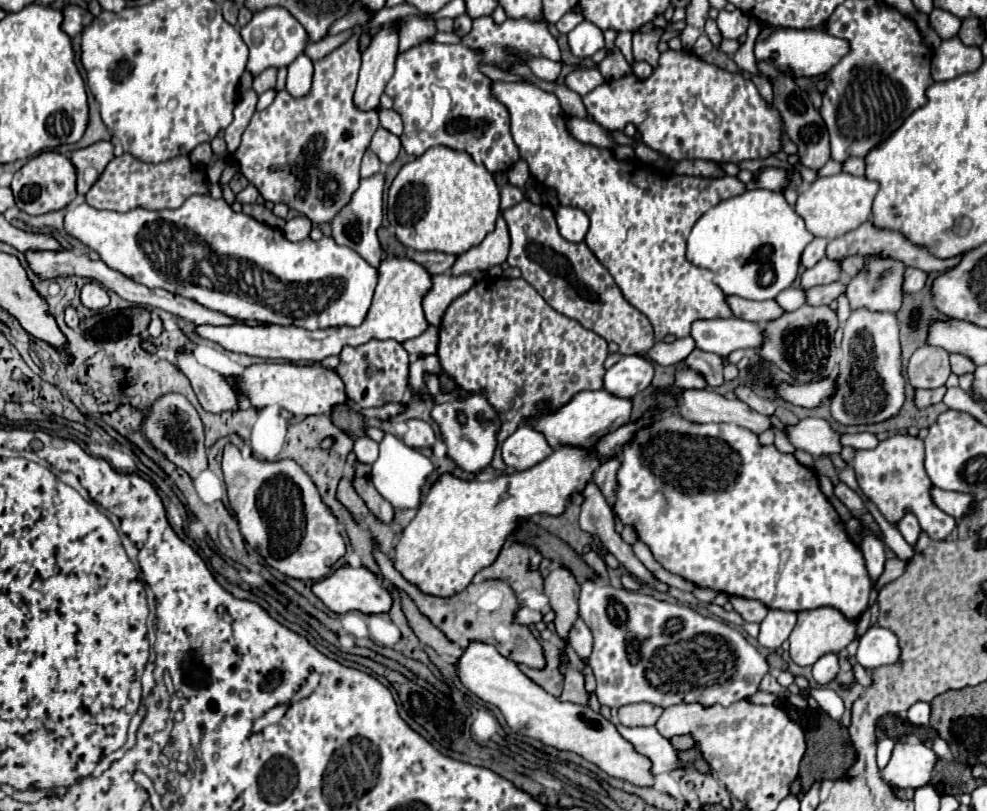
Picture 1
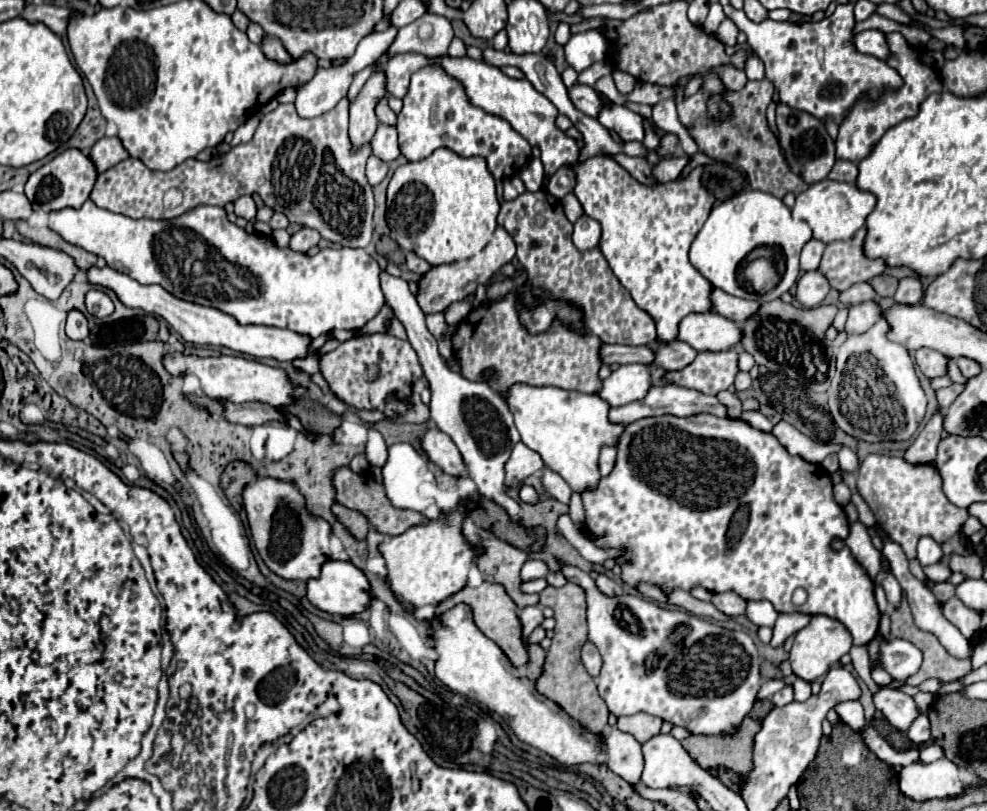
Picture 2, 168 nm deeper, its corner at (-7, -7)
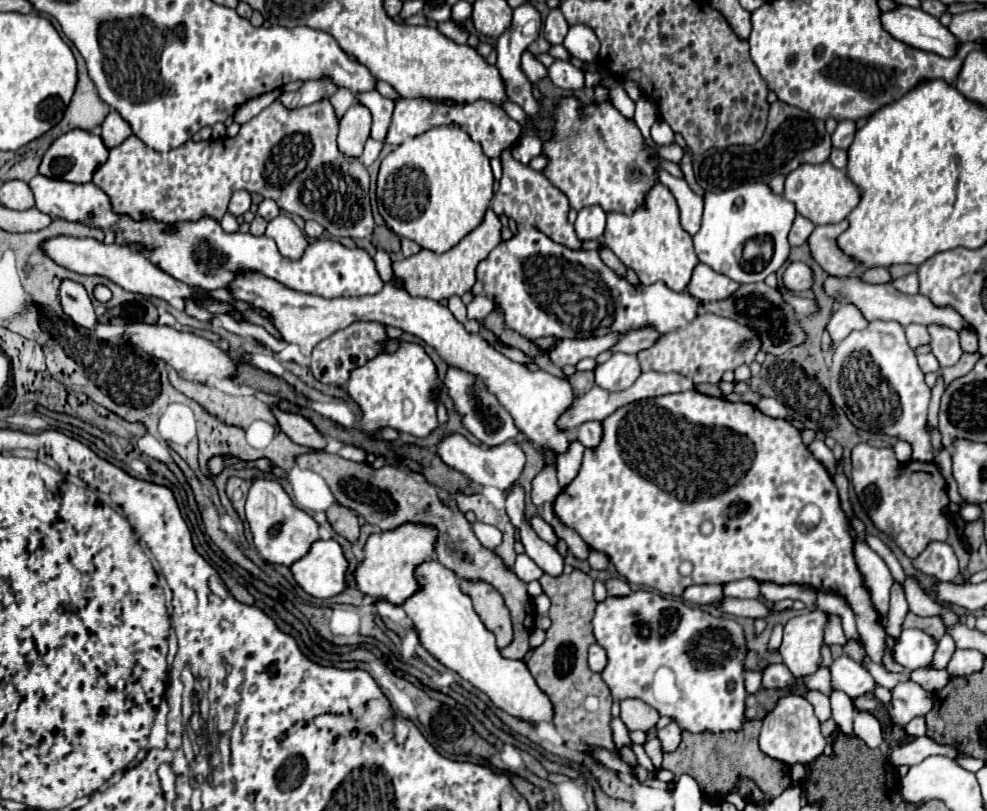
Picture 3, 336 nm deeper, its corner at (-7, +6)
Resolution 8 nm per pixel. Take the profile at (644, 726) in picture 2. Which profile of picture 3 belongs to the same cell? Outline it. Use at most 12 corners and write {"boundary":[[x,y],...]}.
{"boundary":[[641,699],[621,703],[629,731],[649,731],[659,713]]}

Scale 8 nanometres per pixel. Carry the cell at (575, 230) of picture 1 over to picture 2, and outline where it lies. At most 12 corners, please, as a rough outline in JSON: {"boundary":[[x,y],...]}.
{"boundary":[[589,216],[575,222],[573,244],[579,250],[597,248],[601,224]]}

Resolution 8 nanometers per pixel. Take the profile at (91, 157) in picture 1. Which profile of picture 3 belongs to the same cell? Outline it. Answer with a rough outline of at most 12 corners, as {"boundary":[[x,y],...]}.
{"boundary":[[117,111],[101,125],[107,149],[121,145],[131,135],[129,125]]}

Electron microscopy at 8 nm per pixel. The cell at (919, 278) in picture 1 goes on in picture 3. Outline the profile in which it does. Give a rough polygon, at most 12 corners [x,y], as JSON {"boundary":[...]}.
{"boundary":[[917,273],[895,279],[893,287],[901,293],[915,295],[919,291]]}

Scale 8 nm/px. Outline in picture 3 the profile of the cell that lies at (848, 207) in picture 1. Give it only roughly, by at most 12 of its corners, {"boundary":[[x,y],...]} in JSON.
{"boundary":[[827,161],[801,165],[783,197],[815,225],[847,219],[861,191]]}

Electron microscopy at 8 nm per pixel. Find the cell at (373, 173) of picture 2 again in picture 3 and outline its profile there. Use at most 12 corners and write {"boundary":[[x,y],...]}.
{"boundary":[[369,139],[361,155],[365,167],[379,157],[383,143]]}

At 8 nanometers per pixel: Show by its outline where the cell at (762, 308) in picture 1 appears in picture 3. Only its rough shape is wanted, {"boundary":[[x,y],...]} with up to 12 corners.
{"boundary":[[699,263],[687,291],[699,301],[723,301],[739,283]]}

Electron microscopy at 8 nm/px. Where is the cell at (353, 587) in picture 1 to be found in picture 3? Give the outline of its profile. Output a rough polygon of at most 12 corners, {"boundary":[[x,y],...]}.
{"boundary":[[335,539],[293,563],[313,597],[345,591],[349,561]]}

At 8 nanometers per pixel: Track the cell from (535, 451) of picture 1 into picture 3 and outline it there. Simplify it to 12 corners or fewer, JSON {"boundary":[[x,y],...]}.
{"boundary":[[461,433],[445,435],[437,455],[477,485],[511,489],[525,467],[515,441],[493,449]]}

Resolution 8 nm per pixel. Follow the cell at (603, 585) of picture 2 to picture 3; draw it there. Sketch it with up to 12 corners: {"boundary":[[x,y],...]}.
{"boundary":[[621,577],[605,581],[609,595],[629,595],[631,587]]}

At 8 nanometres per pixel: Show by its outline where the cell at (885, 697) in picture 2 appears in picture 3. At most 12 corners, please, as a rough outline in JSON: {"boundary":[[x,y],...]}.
{"boundary":[[907,681],[891,689],[891,715],[899,725],[927,715],[933,695]]}

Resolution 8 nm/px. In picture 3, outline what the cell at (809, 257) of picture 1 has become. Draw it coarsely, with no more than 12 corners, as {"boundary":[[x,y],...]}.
{"boundary":[[797,215],[789,233],[789,243],[793,247],[807,243],[811,221]]}

